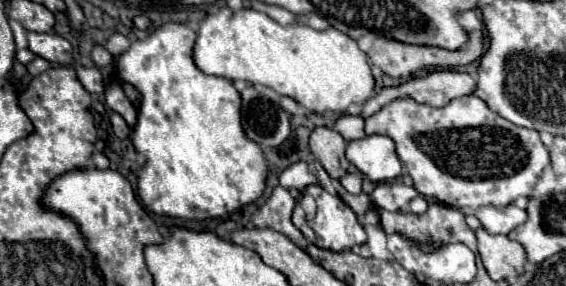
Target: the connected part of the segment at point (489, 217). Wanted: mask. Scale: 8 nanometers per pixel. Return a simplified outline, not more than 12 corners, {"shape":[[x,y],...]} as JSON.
{"shape":[[516,204],[480,206],[474,216],[490,234],[526,222]]}

